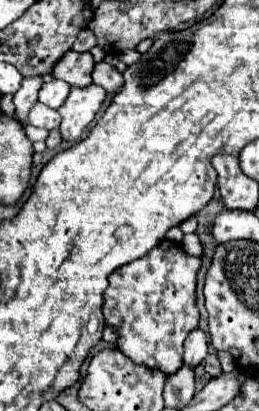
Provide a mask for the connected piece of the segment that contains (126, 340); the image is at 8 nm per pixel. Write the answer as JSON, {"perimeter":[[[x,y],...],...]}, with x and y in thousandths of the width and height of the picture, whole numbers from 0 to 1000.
{"perimeter":[[[629,584],[575,618],[452,652],[421,672],[398,764],[452,798],[452,837],[529,886],[676,910],[707,891],[707,832],[768,793],[753,745],[753,672],[768,628],[730,623],[691,594]]]}

